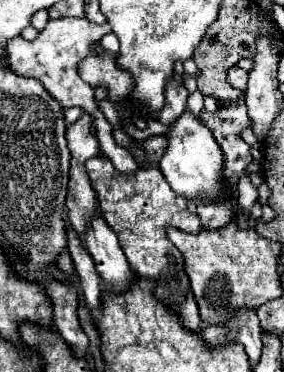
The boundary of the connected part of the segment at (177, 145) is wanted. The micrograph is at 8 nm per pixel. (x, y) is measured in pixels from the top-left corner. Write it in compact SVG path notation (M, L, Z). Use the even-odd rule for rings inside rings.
M185 109L183 115L171 125L167 133L167 151L159 161L159 169L163 171L171 189L179 195L185 195L187 199L203 193L205 203L211 203L227 195L223 179L223 153L211 131L189 109Z

